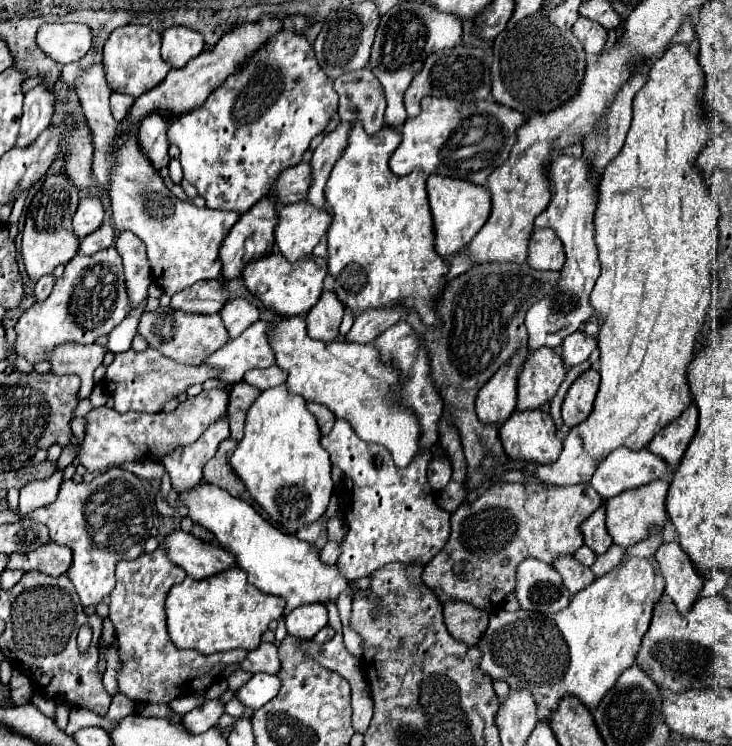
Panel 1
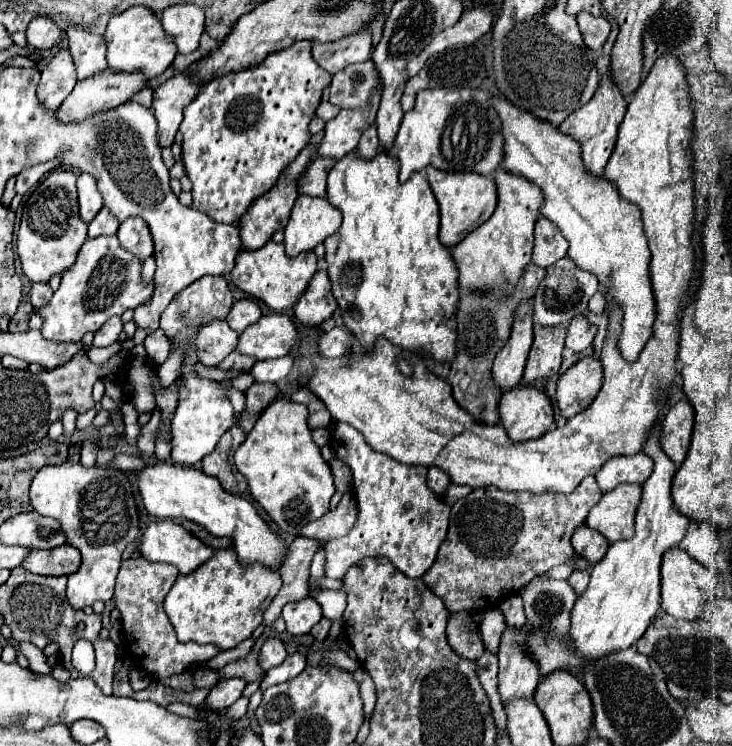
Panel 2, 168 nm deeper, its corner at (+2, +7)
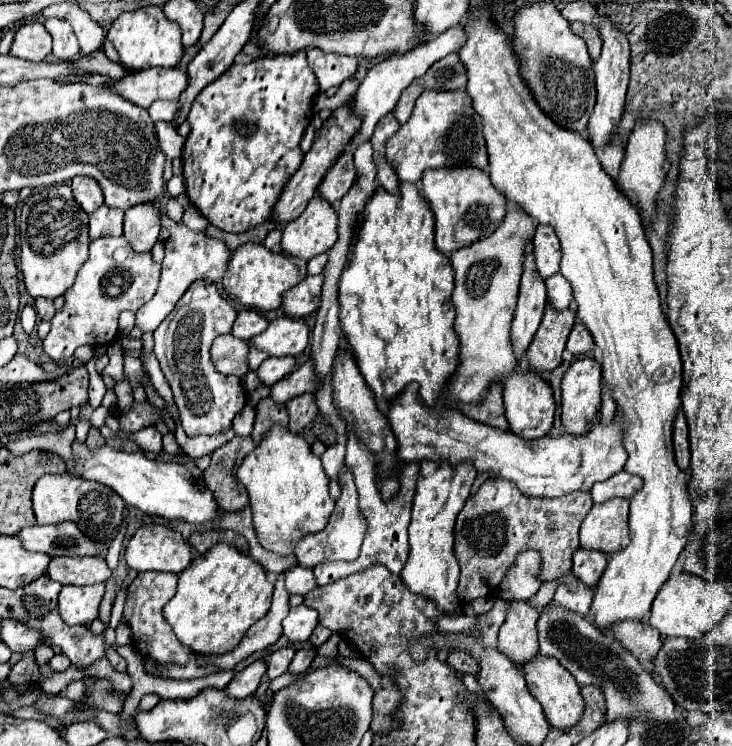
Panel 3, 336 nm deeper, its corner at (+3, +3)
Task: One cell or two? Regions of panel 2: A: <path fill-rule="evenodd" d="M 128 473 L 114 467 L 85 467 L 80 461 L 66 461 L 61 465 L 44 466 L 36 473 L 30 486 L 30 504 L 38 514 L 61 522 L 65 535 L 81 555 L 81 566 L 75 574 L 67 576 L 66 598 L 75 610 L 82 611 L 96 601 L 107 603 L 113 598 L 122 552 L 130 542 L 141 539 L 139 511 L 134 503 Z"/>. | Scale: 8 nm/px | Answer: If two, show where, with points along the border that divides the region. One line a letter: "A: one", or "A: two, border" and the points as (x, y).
A: one

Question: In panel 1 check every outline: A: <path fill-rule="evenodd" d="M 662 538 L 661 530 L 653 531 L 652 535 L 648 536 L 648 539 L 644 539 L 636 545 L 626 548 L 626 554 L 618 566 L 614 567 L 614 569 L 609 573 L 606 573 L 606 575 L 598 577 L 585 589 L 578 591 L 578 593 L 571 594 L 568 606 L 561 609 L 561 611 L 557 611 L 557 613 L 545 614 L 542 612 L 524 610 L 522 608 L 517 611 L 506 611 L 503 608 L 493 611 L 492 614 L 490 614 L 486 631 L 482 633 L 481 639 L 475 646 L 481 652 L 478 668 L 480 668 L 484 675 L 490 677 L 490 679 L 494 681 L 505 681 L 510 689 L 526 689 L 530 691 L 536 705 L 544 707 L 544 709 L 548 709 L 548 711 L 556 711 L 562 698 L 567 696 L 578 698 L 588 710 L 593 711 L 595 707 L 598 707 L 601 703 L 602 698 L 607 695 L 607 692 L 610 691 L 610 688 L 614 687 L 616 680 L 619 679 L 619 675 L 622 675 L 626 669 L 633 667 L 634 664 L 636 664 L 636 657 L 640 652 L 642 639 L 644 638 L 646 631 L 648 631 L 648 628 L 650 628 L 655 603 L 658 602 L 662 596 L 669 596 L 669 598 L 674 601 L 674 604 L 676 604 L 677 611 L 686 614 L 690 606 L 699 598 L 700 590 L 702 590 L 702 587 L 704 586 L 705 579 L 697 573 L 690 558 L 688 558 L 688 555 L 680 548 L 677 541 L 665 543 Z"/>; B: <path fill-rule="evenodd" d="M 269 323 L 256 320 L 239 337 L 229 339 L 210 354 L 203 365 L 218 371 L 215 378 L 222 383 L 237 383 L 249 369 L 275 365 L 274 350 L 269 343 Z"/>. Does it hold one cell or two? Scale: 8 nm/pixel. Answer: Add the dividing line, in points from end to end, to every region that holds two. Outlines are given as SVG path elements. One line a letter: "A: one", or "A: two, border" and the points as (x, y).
A: two, border (662, 541), (653, 556), (664, 583), (664, 594)
B: one

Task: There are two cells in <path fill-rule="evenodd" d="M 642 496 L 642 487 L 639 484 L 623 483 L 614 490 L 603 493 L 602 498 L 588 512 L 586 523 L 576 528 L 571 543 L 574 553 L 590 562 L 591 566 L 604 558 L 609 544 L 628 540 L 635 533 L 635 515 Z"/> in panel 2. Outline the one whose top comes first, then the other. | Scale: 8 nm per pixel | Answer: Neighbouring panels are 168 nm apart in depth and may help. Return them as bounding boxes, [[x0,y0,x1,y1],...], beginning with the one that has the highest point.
[[586,483,641,544],[571,523,609,566]]

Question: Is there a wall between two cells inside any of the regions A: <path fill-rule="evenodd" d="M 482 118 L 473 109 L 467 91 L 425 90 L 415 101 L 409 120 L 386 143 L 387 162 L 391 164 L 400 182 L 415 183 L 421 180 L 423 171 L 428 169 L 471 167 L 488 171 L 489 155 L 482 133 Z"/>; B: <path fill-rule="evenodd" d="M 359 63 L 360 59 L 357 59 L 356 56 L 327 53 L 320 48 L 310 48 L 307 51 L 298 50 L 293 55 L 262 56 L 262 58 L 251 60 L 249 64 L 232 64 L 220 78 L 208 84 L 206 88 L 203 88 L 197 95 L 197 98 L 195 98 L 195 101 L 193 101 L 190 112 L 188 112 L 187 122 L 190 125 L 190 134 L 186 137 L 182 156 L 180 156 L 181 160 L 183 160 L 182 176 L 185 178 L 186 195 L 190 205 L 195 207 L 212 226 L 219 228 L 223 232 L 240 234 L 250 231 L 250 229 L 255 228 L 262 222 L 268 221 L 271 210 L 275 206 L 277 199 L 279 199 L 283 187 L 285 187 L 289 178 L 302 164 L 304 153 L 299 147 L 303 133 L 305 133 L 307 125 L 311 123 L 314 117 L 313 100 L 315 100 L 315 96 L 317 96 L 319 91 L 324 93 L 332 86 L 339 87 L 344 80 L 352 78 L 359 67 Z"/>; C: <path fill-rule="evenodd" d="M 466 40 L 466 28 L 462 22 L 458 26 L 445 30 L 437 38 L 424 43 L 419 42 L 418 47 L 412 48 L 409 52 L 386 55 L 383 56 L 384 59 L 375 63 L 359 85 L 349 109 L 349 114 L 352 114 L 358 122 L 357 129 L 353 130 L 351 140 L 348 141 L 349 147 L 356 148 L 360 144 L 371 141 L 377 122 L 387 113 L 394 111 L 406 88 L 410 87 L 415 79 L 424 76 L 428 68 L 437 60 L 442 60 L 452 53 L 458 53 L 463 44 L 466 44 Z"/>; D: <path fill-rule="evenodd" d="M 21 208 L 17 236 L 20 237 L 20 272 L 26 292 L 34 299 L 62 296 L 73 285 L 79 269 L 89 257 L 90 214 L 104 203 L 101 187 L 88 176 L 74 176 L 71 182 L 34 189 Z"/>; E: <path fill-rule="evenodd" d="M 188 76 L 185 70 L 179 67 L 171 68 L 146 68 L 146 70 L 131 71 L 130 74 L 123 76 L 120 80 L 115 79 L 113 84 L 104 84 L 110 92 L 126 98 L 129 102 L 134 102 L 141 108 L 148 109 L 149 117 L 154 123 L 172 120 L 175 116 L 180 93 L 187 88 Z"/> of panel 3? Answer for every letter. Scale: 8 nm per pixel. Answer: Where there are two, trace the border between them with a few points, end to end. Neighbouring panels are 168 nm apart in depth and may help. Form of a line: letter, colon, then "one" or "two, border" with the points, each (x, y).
A: one
B: two, border (306, 51), (306, 61), (314, 74), (320, 90)
C: one
D: two, border (69, 182), (72, 196), (89, 215)
E: two, border (174, 102), (172, 100), (156, 99), (148, 106), (148, 109)

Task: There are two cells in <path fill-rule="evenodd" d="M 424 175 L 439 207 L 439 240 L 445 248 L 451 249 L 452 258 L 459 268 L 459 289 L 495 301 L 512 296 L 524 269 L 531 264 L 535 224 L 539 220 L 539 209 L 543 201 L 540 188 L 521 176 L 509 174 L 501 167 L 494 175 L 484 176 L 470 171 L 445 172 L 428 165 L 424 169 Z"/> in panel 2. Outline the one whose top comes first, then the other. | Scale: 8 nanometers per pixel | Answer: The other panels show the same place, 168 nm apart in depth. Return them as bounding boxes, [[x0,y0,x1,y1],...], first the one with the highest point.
[[424,165,498,249],[451,167,543,301]]

